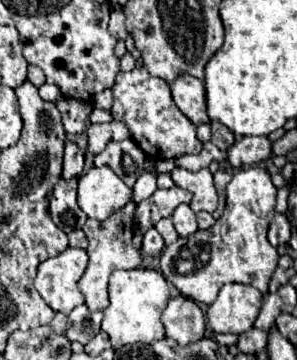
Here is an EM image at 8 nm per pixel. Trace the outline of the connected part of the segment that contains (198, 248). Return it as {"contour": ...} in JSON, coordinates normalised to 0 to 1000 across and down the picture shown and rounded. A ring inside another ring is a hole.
{"contour":[[[822,461],[781,489],[761,544],[768,561],[754,594],[714,633],[599,661],[586,678],[552,689],[539,717],[539,750],[552,772],[593,794],[613,822],[667,844],[714,844],[734,822],[734,806],[768,783],[848,789],[875,811],[902,811],[909,772],[929,750],[936,700],[896,661],[909,611],[929,594],[929,517],[916,511],[909,483],[875,461]],[[606,672],[613,700],[593,700],[593,678]]]}

